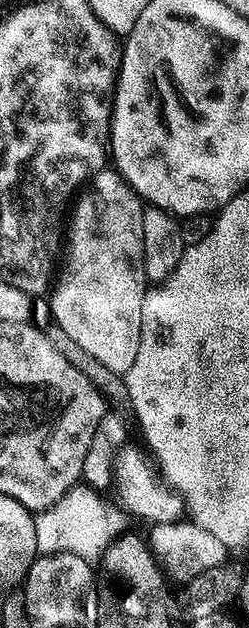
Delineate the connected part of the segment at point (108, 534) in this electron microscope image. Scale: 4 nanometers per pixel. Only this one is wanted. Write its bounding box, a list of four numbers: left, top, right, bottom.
[33,486,126,562]

